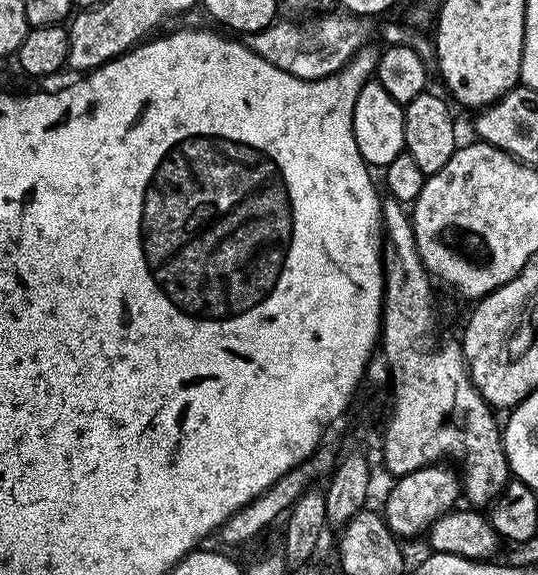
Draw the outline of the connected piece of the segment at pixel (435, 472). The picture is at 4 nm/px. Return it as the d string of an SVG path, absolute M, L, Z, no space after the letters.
M444 464L423 466L409 474L399 475L395 479L392 491L384 502L382 513L384 523L397 539L412 538L415 534L423 535L438 520L457 505L462 498L462 478L459 473L447 470Z

